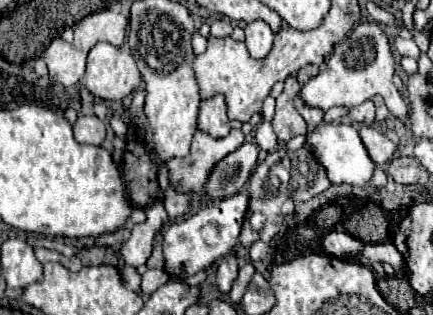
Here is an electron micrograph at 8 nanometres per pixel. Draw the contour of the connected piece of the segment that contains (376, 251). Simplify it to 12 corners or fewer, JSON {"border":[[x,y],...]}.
{"border":[[391,241],[365,245],[363,257],[403,267],[401,253]]}

